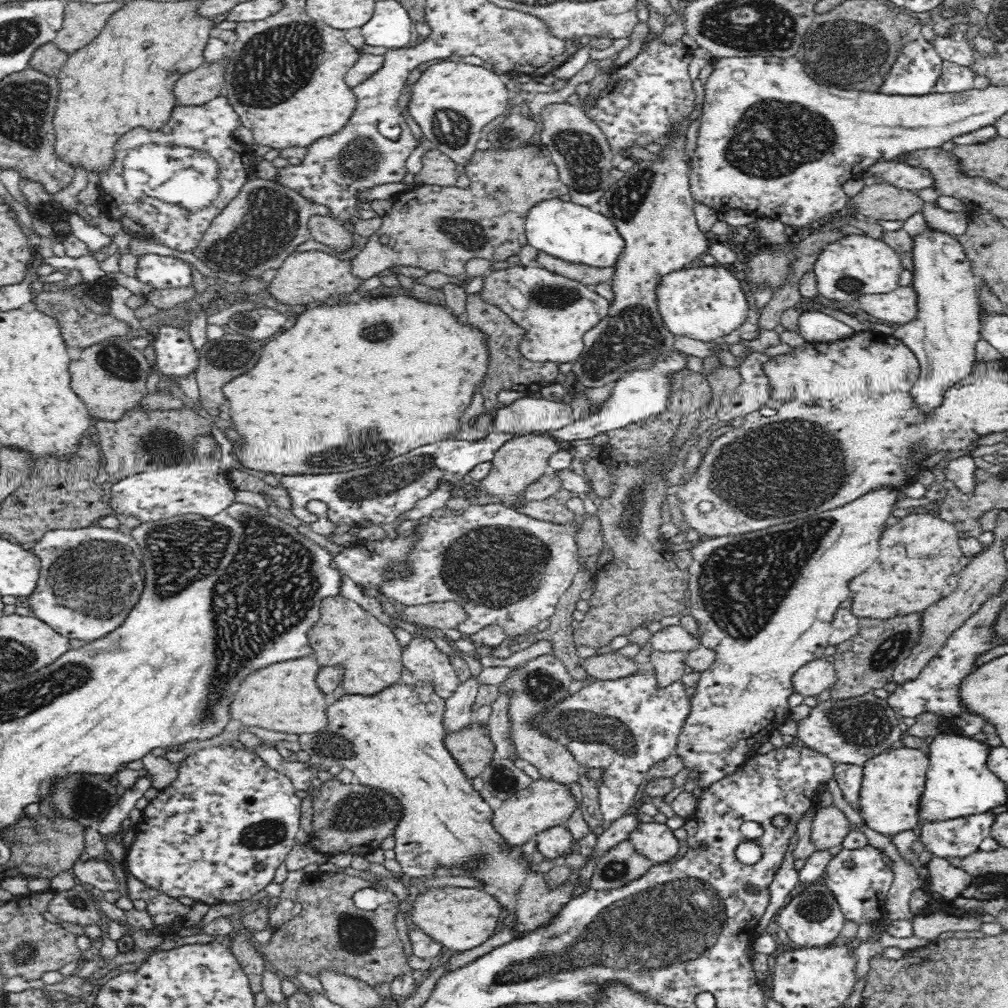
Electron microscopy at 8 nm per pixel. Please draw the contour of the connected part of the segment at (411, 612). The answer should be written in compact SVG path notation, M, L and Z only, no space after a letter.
M428 602L409 606L400 610L407 622L415 622L441 630L460 628L460 624L470 620L470 613L460 602Z

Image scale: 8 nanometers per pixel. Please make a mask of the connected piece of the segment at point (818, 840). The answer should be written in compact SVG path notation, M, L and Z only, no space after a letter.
M824 806L818 810L812 825L811 841L816 850L842 845L852 827L844 810L838 806Z

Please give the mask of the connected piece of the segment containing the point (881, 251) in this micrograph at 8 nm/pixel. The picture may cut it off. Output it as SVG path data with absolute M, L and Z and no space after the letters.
M850 235L838 244L830 244L815 262L817 290L832 302L858 302L861 297L888 294L896 290L904 272L902 257L883 239Z

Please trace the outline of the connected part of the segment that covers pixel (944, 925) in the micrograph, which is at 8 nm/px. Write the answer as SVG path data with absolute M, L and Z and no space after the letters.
M941 913L920 915L914 920L914 932L920 940L934 941L942 932L980 932L984 926L980 919L945 916Z

